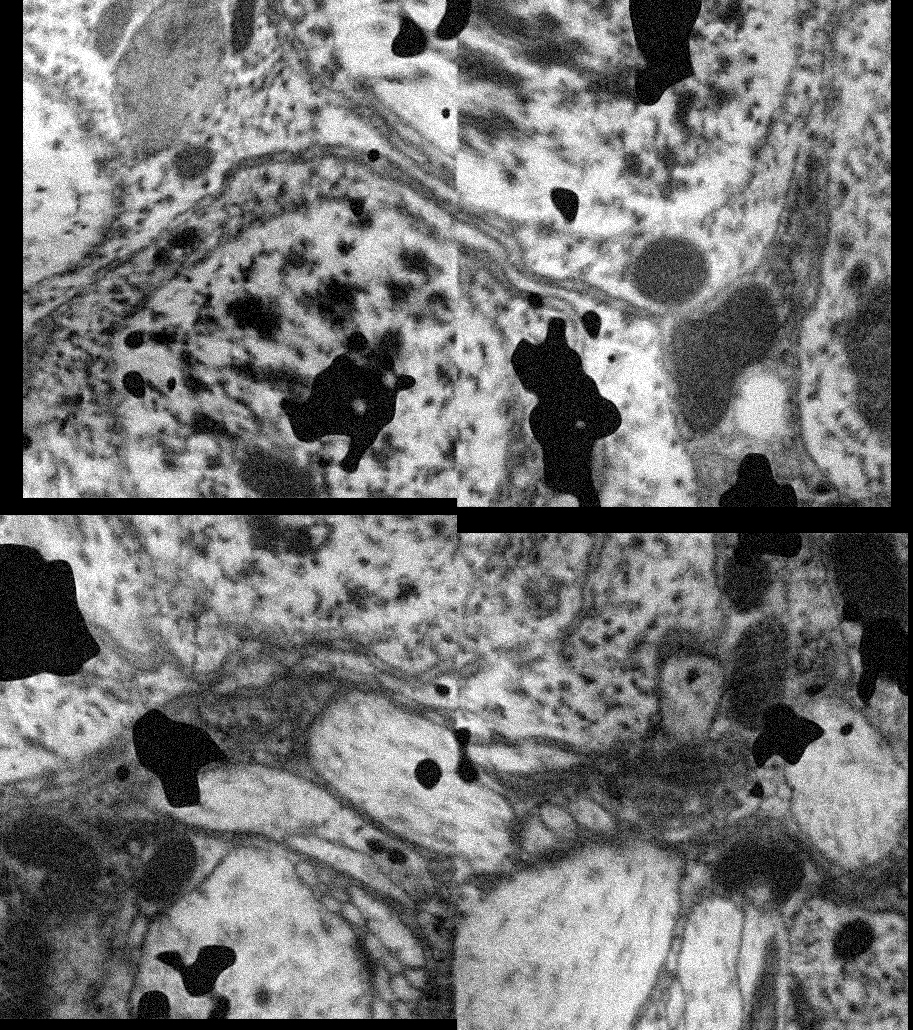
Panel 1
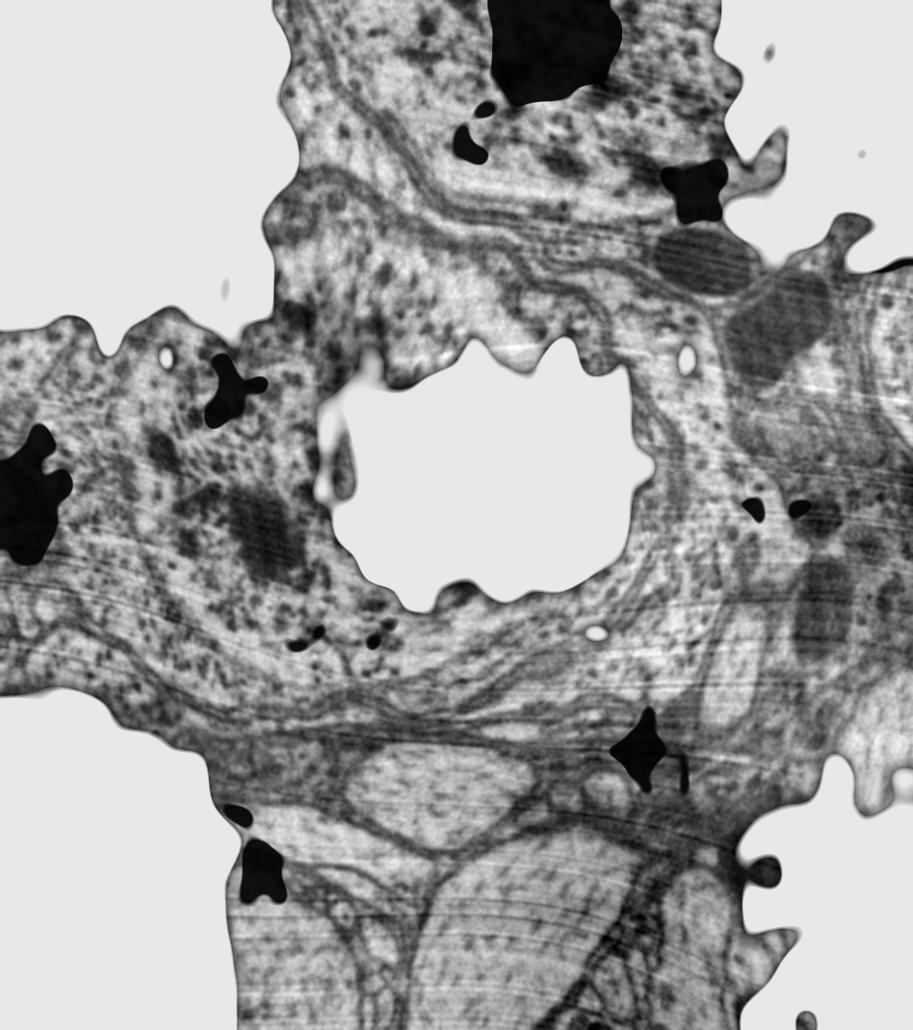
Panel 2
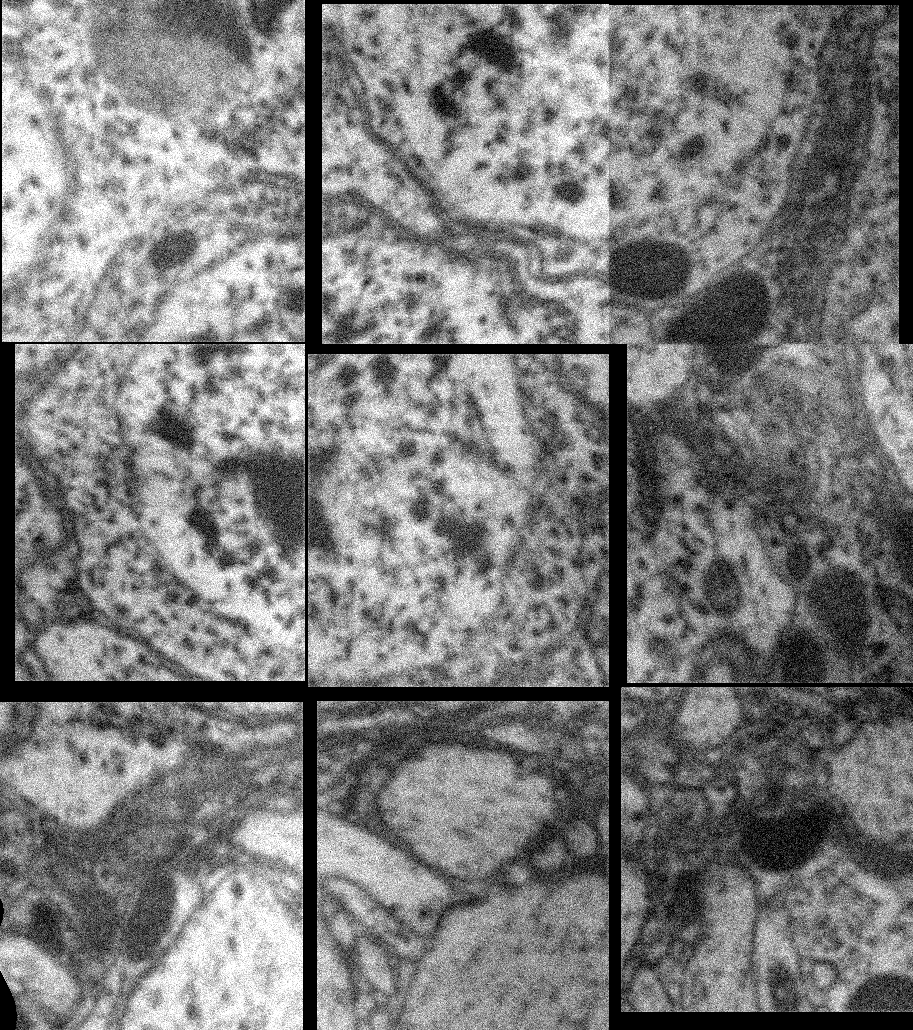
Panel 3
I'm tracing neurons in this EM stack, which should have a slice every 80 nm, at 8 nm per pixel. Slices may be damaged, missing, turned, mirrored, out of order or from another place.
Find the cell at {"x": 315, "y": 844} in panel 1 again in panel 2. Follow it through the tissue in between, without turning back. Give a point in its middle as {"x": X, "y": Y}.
{"x": 358, "y": 886}

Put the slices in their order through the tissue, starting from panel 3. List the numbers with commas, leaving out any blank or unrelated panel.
3, 2, 1

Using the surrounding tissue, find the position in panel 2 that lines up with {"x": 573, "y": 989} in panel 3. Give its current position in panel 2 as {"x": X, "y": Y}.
{"x": 543, "y": 938}

